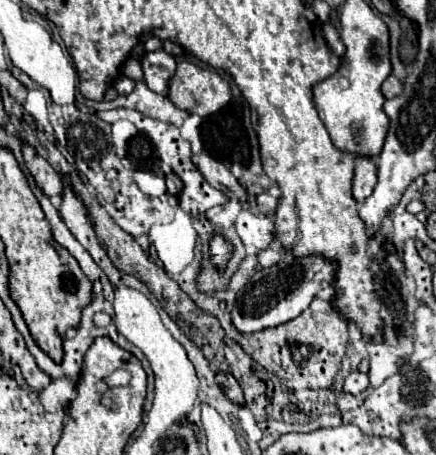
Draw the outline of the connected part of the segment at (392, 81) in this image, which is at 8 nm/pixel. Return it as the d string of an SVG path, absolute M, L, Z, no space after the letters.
M391 74L391 76L383 82L381 92L383 92L383 96L385 96L385 98L393 98L393 96L401 94L401 82Z

